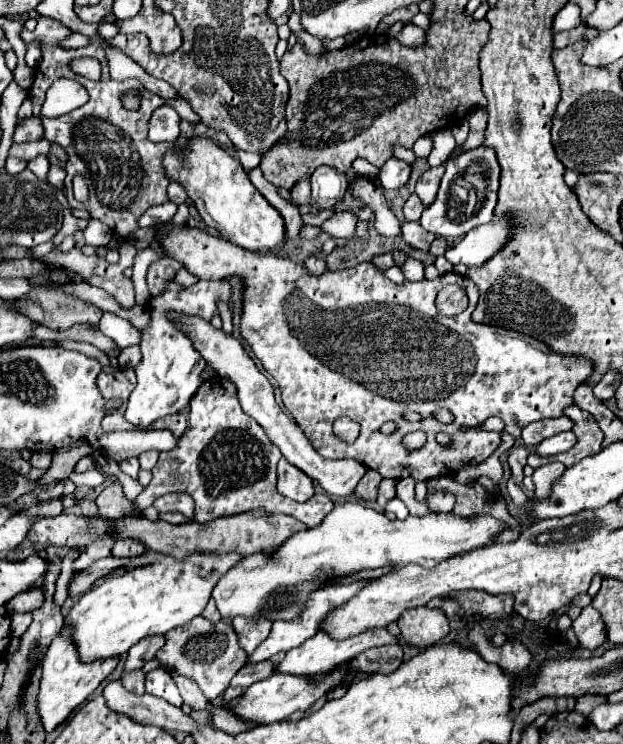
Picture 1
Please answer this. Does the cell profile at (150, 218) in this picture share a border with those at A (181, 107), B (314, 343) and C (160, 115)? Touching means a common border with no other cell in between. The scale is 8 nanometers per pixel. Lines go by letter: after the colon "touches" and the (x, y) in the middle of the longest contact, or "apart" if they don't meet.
A: apart
B: touches (161, 222)
C: apart

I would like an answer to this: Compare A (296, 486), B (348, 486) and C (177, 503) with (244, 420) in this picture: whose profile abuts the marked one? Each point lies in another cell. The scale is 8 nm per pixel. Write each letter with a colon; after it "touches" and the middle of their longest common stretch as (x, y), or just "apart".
A: touches (284, 494)
B: touches (249, 414)
C: touches (181, 492)

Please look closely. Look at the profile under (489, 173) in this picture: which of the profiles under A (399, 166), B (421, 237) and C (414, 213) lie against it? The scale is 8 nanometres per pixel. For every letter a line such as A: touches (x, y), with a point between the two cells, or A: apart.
A: apart
B: touches (427, 230)
C: touches (421, 213)

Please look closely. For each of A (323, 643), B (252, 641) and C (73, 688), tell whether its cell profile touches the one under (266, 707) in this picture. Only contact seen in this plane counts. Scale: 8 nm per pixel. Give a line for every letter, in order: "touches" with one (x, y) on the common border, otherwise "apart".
A: touches (311, 676)
B: apart
C: apart

